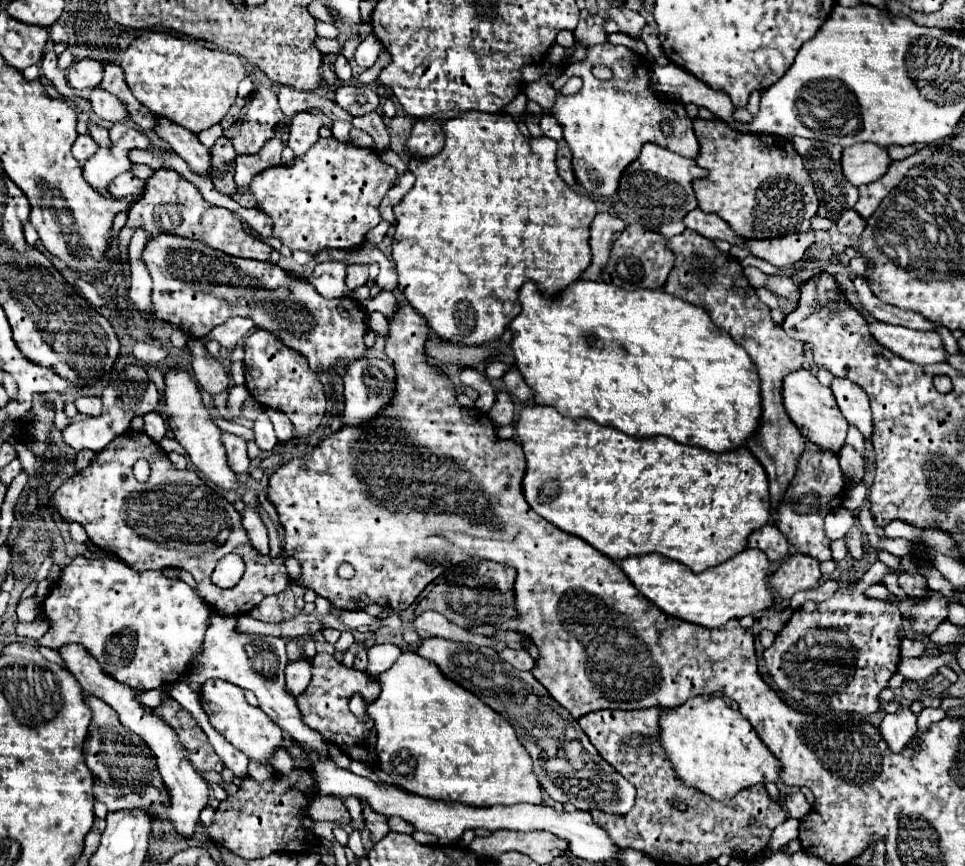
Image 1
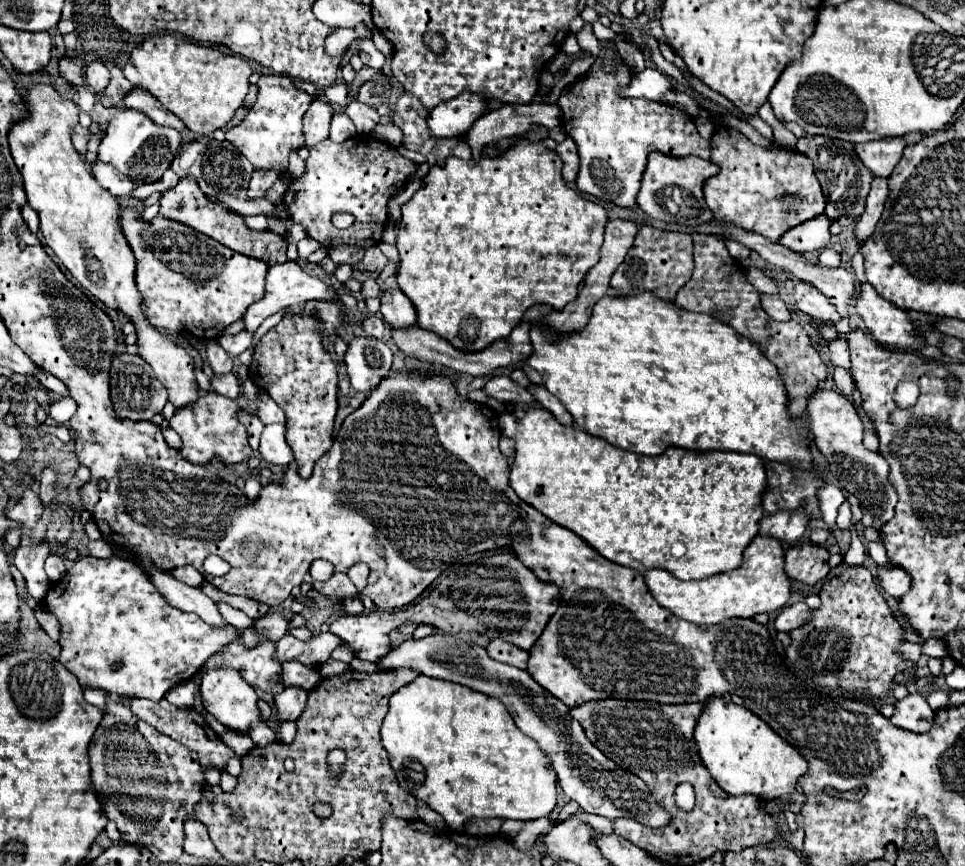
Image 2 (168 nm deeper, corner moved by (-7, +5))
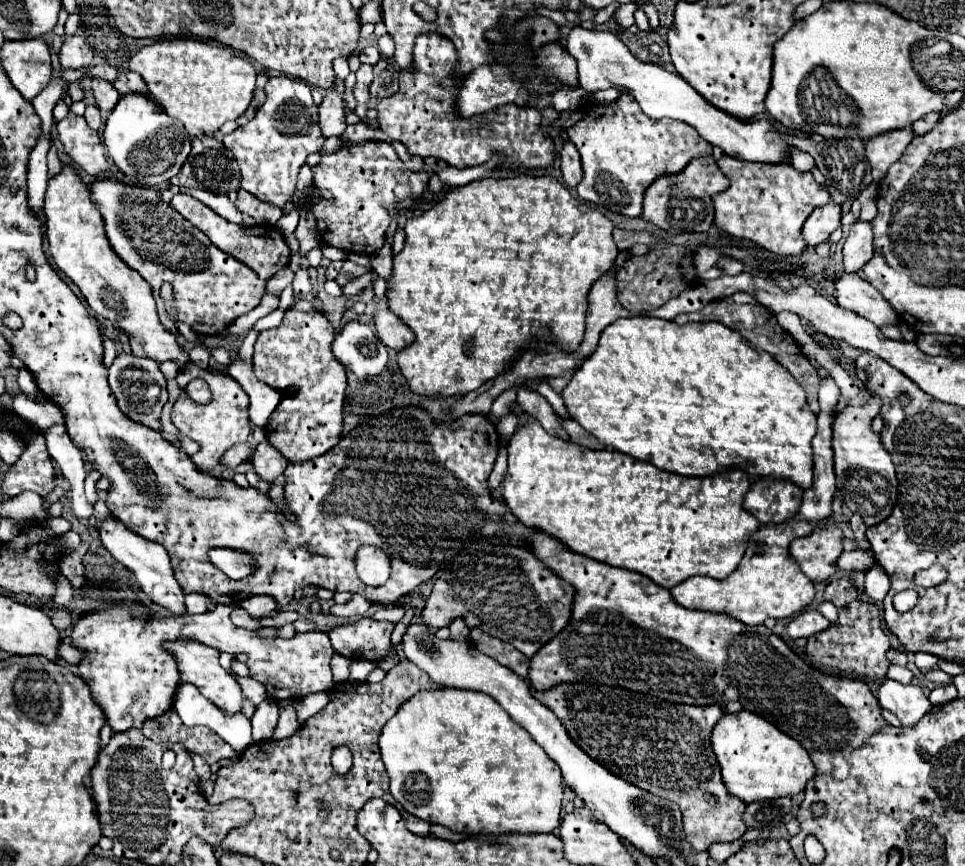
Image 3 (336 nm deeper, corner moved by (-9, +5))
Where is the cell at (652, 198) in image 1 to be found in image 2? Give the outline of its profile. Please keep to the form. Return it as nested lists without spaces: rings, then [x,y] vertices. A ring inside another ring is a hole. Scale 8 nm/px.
[[[652,153],[648,157],[648,167],[642,179],[642,189],[638,193],[638,207],[652,219],[660,219],[664,223],[676,223],[684,227],[698,227],[712,219],[712,211],[708,209],[702,193],[702,185],[706,179],[718,173],[718,165],[700,157],[668,157],[662,153]],[[680,189],[692,195],[680,195]]]

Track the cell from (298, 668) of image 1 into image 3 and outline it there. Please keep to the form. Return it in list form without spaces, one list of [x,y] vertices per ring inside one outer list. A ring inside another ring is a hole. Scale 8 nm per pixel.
[[[278,701],[278,709],[280,709],[280,719],[278,719],[278,725],[276,725],[272,737],[286,739],[298,731],[300,723],[296,719],[296,709],[294,709],[292,701]]]

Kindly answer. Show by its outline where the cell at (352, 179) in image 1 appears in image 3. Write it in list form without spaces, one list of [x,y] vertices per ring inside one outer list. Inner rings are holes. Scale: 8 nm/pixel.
[[[366,141],[366,143],[346,143],[334,153],[326,153],[324,149],[322,161],[312,167],[314,173],[314,187],[318,191],[330,191],[330,199],[320,199],[318,203],[310,205],[312,215],[316,217],[316,229],[324,233],[328,229],[328,245],[344,249],[344,251],[354,251],[354,253],[366,253],[372,255],[384,245],[384,233],[388,229],[388,223],[392,215],[404,207],[414,207],[414,201],[426,199],[428,197],[428,171],[408,171],[408,169],[398,169],[394,161],[398,161],[396,151],[390,143],[386,141]]]

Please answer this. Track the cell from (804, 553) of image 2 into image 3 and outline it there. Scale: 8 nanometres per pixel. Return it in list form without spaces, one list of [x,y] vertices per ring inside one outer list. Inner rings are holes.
[[[834,525],[818,527],[808,537],[790,543],[790,555],[812,583],[824,583],[836,573],[836,559],[842,553],[842,531]]]

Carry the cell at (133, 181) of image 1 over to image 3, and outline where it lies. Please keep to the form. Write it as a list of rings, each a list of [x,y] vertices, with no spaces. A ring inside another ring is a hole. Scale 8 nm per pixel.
[[[68,113],[58,123],[58,137],[64,143],[66,153],[76,165],[80,165],[92,177],[108,177],[110,165],[100,139],[100,133],[88,129],[84,117]]]

